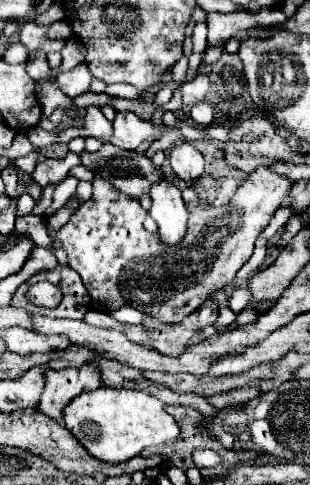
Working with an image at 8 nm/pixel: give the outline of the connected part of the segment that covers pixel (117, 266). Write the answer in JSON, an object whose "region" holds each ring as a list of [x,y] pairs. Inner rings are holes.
{"region":[[[257,167],[239,185],[225,207],[199,209],[193,203],[193,217],[177,247],[161,243],[161,237],[147,233],[143,221],[147,211],[137,199],[117,191],[107,179],[95,175],[93,197],[57,231],[57,241],[67,253],[67,263],[81,275],[89,297],[105,307],[119,309],[133,305],[157,317],[161,323],[179,323],[191,315],[217,289],[229,285],[237,271],[249,261],[257,235],[269,225],[273,213],[289,195],[293,181],[269,167]]]}

